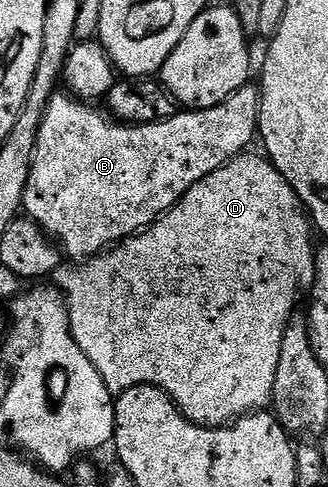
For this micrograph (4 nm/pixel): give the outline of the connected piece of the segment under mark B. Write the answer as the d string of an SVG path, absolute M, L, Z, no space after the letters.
M242 85L217 107L181 111L165 123L152 125L125 125L94 104L56 92L41 119L41 131L37 131L22 212L43 228L68 258L97 257L125 238L134 237L168 213L189 187L252 148L251 140L256 140L259 131L259 89L253 86Z

